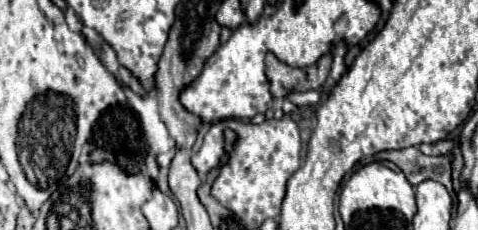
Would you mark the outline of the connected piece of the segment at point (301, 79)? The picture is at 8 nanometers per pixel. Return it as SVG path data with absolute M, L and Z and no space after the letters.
M273 53L265 57L267 65L267 77L271 83L271 95L275 99L287 97L293 91L309 91L319 89L325 79L329 77L331 69L331 55L323 55L313 67L307 69L293 69L285 63L281 63Z

